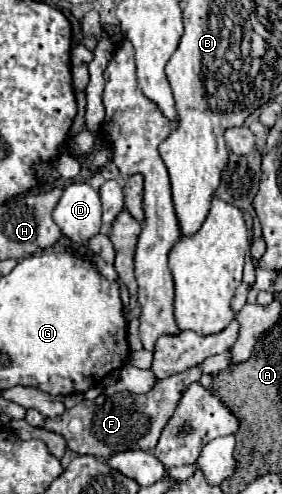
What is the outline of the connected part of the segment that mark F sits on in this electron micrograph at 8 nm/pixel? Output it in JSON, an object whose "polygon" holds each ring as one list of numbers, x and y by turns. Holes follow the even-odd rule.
{"polygon":[[193,366,177,376,169,376,165,380,159,380,149,392,145,394,131,394,131,392,117,392,111,396,101,394,95,400,83,400,71,410,65,410,61,416,45,418,37,410,27,410,25,420,33,426,43,426,47,430,53,430,61,434,67,442,67,446,75,454,93,454,97,458,109,460,117,452,125,450,145,450,153,452,163,426,167,424,169,416,173,414,173,408,177,406,177,400,181,398,181,392,187,384,201,378,201,366],[75,420,75,430,71,428,71,422]]}

